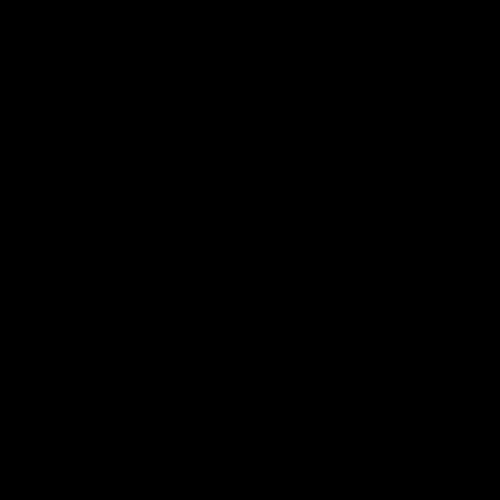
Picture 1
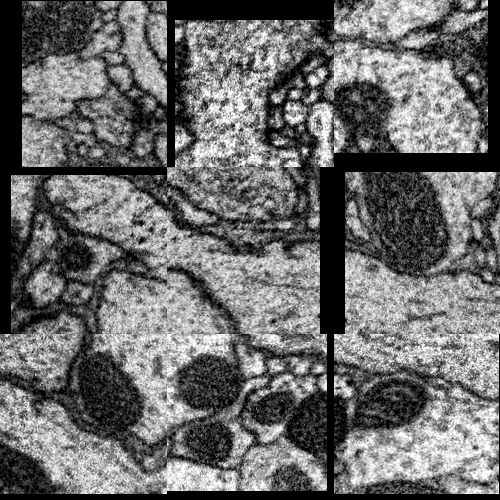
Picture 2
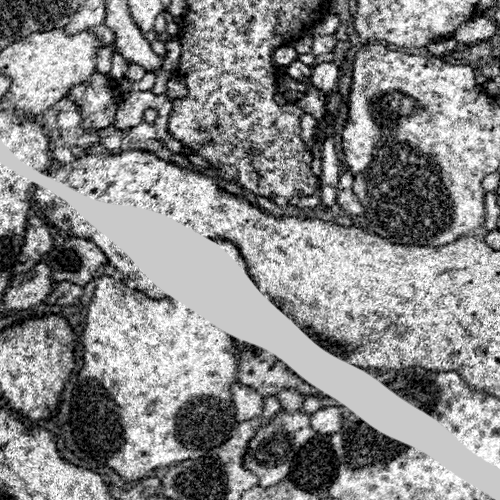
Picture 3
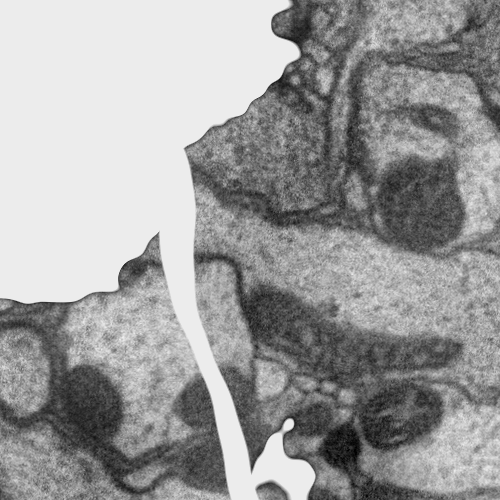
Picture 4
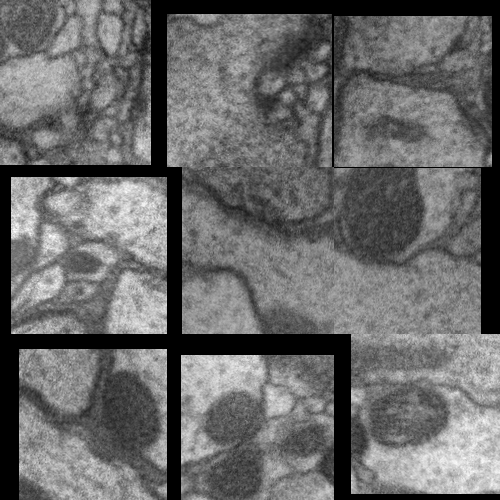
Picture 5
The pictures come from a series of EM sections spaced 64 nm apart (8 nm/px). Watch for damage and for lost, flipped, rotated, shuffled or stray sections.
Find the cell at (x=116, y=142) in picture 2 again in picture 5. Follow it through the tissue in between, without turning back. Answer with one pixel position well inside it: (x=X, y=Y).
(x=71, y=126)

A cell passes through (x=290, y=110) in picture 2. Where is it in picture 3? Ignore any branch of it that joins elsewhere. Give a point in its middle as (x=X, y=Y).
(x=298, y=72)

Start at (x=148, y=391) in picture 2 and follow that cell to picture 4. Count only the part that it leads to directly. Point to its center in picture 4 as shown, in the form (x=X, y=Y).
(x=155, y=358)

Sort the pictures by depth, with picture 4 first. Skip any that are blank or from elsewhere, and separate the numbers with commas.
4, 5, 3, 2

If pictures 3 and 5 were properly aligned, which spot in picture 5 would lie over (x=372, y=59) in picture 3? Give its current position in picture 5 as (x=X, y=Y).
(x=358, y=87)

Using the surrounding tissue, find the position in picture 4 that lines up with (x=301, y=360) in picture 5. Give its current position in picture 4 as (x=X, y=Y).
(x=290, y=330)

